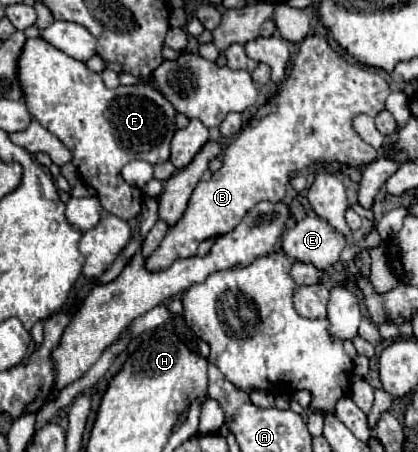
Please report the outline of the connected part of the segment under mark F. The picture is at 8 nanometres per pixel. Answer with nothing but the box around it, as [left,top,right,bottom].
[17,37,177,221]

